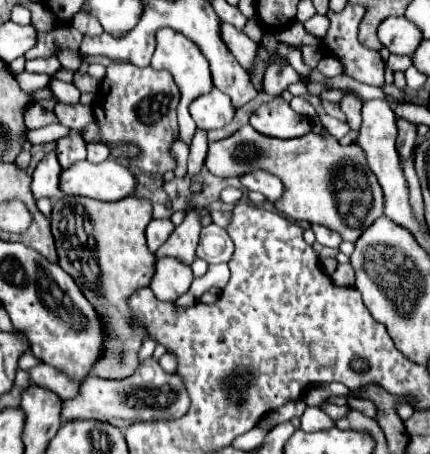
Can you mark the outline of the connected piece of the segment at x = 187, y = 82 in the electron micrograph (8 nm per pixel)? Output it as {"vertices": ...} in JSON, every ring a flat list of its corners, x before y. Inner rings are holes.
{"vertices":[[159,29,157,31,157,47,155,47,155,53,153,53,153,59,151,59,151,67,155,71,169,71,173,75,173,81,179,85,179,91,181,91,181,103,177,107,179,135,181,135,181,141,191,143,191,137,193,137,197,127,195,127,195,121,193,121,193,117,189,115,187,109,197,97,201,97,201,95,205,95,213,89,207,59,201,55,199,47,195,43,191,43,187,37,183,37,181,33,177,33,173,29]]}

